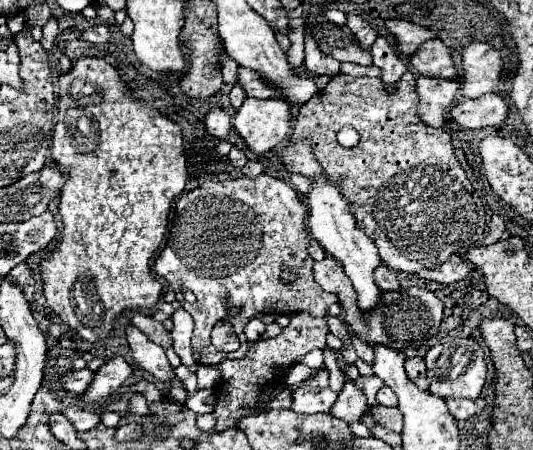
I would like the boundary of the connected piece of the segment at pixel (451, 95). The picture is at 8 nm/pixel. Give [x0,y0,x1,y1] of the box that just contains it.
[417,78,459,128]

